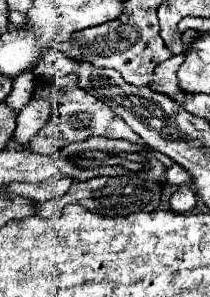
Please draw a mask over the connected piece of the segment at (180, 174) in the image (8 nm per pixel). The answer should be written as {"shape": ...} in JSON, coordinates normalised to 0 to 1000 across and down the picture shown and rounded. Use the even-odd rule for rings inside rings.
{"shape":[[[719,512],[776,559],[786,559],[786,606],[824,626],[900,626],[910,620],[910,593],[852,559],[852,552],[824,552],[824,539],[805,539],[786,519],[767,512]]]}

